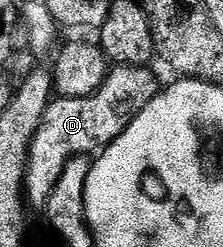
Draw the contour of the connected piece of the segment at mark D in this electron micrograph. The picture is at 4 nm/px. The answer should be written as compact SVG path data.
M115 65L107 72L107 80L89 97L73 97L64 99L62 97L52 98L45 109L45 117L41 117L41 125L31 142L31 152L27 158L27 177L25 180L25 199L32 208L46 208L47 198L53 193L57 181L61 181L61 173L65 173L65 167L69 161L73 161L79 155L88 157L109 146L114 139L121 137L123 130L137 118L141 109L149 105L161 90L161 83L155 80L155 75L151 72L150 66L146 67L125 67Z

